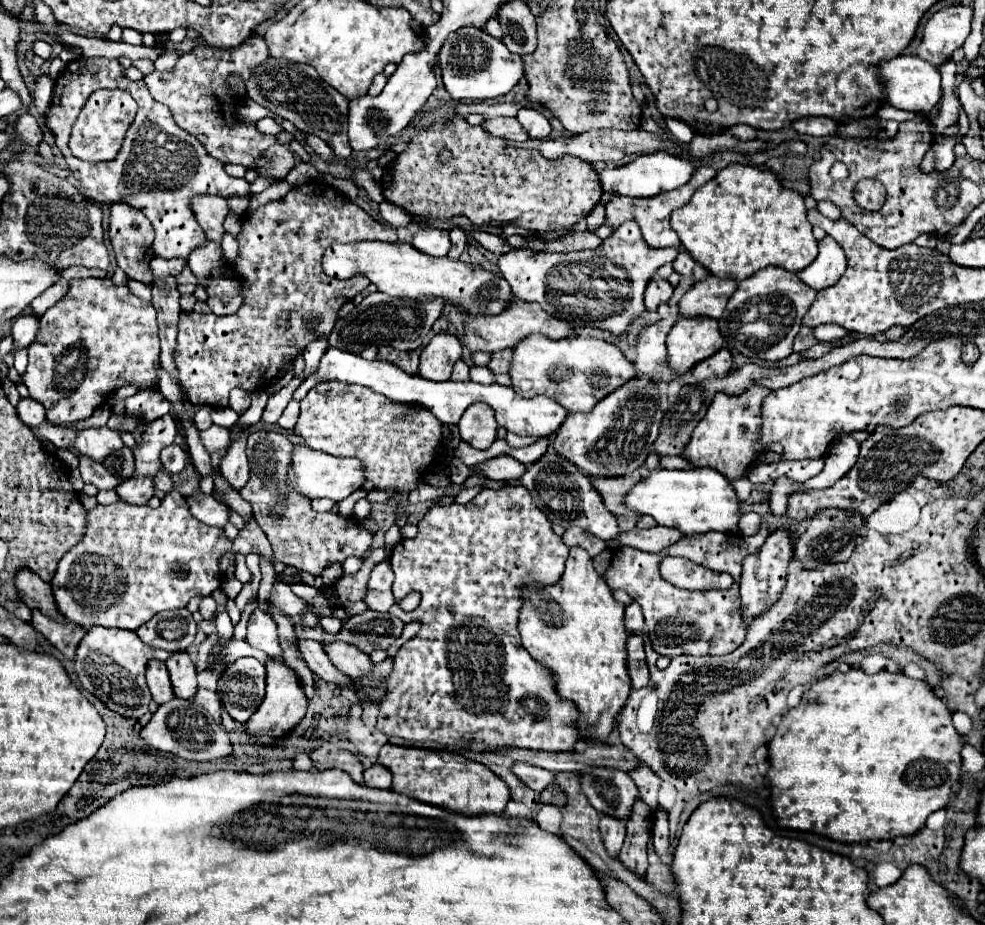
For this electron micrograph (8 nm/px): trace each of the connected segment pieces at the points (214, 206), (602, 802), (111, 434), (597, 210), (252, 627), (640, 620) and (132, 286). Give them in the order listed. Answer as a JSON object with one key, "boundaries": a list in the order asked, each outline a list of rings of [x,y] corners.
{"boundaries":[[[[200,195],[190,201],[190,207],[194,211],[194,217],[198,219],[198,225],[204,229],[206,237],[212,239],[214,243],[220,243],[224,235],[224,219],[228,215],[228,205],[226,199],[222,197],[210,197],[210,195]]],[[[592,767],[580,779],[580,785],[598,813],[622,821],[630,819],[632,805],[640,799],[638,787],[630,779],[630,775],[618,769]]],[[[104,425],[104,427],[96,427],[96,429],[92,427],[92,429],[78,431],[76,439],[68,445],[68,451],[102,463],[110,453],[114,453],[122,447],[124,447],[124,443],[120,439],[120,433],[112,431]]],[[[598,203],[598,205],[592,209],[592,213],[586,217],[586,223],[588,223],[588,231],[590,231],[590,233],[596,233],[598,227],[604,225],[604,209],[606,209],[606,205],[604,205],[604,203]]],[[[256,609],[248,621],[246,641],[252,647],[270,655],[272,659],[278,659],[282,655],[282,649],[278,645],[276,625],[274,625],[274,621],[270,621],[270,613],[262,613],[260,609]]],[[[632,601],[630,605],[626,605],[626,629],[630,633],[642,633],[644,629],[644,617],[642,617],[642,609],[636,601]]],[[[130,279],[127,286],[130,289],[130,292],[137,297],[140,297],[144,301],[151,301],[151,285],[148,286],[144,283],[140,283],[139,281],[134,281]]]]}

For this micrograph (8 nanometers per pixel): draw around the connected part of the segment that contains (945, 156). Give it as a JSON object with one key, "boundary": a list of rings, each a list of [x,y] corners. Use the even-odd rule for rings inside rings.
{"boundary":[[[938,135],[934,139],[934,145],[932,145],[932,151],[934,151],[934,169],[936,171],[946,171],[952,167],[954,163],[954,151],[952,147],[960,141],[960,137],[942,137]]]}

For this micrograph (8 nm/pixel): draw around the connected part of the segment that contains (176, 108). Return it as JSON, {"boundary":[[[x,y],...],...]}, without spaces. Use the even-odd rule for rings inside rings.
{"boundary":[[[250,37],[244,45],[236,49],[216,49],[210,45],[198,45],[194,51],[182,55],[172,73],[154,71],[144,77],[150,95],[166,105],[174,121],[180,129],[194,135],[206,149],[206,153],[218,161],[222,161],[222,153],[228,153],[228,163],[240,165],[240,161],[254,161],[260,157],[268,145],[276,143],[274,137],[266,137],[256,131],[256,125],[246,125],[234,115],[236,97],[228,95],[226,77],[230,73],[240,75],[244,81],[250,77],[256,65],[260,65],[268,57],[268,49],[264,39]]]}

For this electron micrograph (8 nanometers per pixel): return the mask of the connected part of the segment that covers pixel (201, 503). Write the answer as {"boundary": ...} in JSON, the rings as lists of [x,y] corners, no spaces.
{"boundary":[[[192,493],[184,499],[192,517],[196,517],[200,523],[216,525],[216,527],[224,527],[228,523],[228,507],[216,501],[214,497],[204,493]]]}

